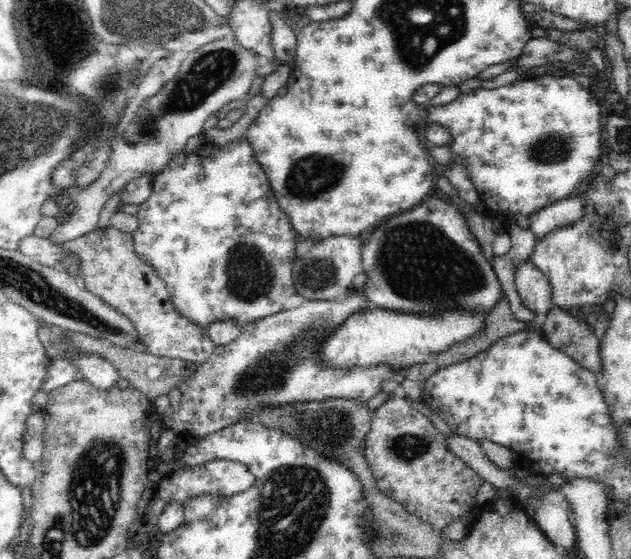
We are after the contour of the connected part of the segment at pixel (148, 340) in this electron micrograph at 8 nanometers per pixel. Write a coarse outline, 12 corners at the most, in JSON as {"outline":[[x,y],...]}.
{"outline":[[110,225],[19,251],[77,278],[133,323],[146,353],[200,364],[217,346]]}

